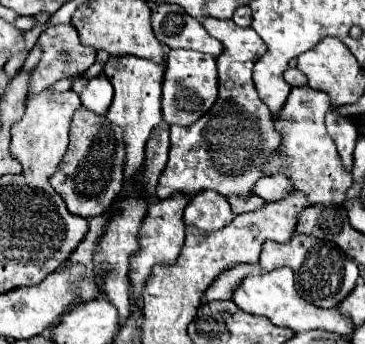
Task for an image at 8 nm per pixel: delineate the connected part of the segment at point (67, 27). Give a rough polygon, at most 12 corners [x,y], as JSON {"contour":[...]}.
{"contour":[[50,24],[36,44],[42,56],[30,92],[86,72],[96,50],[72,24]]}

